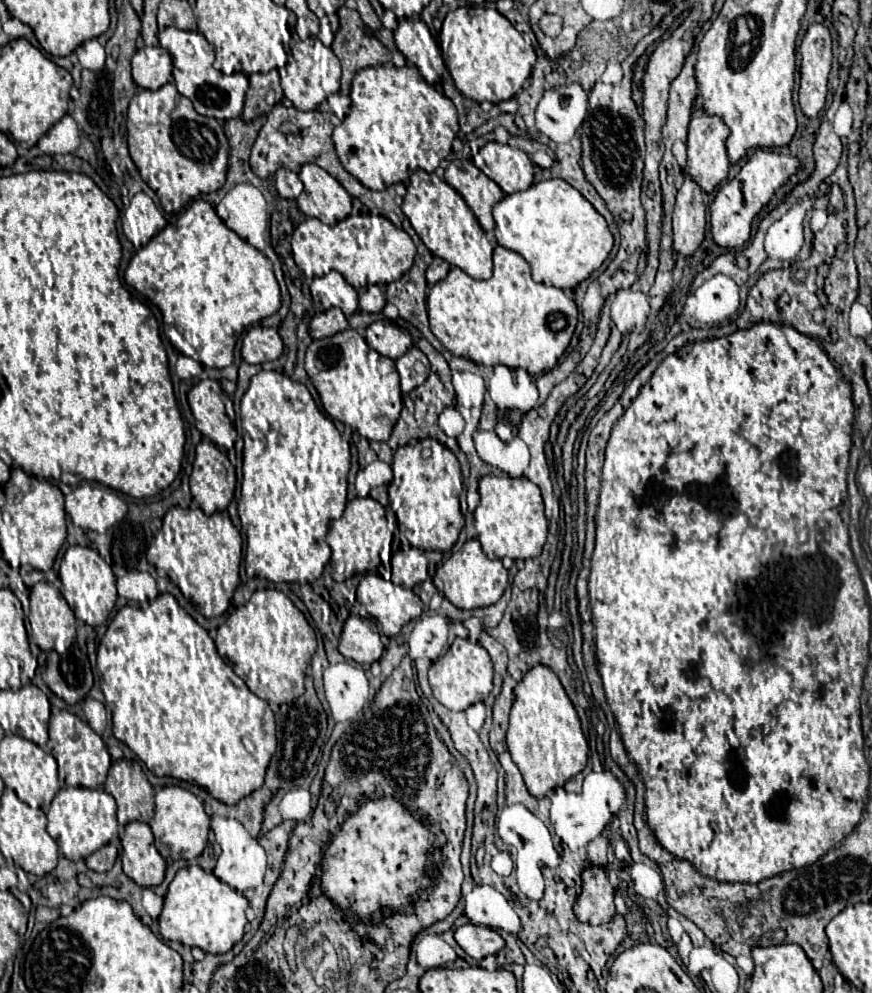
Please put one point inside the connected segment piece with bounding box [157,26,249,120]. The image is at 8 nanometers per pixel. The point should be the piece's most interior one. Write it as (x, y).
(213, 94)

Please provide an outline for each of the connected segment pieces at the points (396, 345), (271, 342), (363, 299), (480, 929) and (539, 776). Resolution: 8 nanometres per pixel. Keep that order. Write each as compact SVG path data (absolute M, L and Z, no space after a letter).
M375 320L365 332L365 340L373 350L391 360L397 360L413 346L411 334L405 328L391 324L389 320Z
M251 326L243 336L243 360L249 364L263 364L277 360L283 352L283 340L277 328Z
M365 286L359 292L359 308L362 312L371 312L377 314L385 308L385 292L379 286Z
M475 924L459 926L455 930L455 940L475 960L483 960L489 954L497 954L505 946L503 938L495 930Z
M535 666L529 670L517 686L515 696L507 730L507 748L521 770L529 794L541 800L553 790L563 788L585 768L589 746L569 696L547 666Z

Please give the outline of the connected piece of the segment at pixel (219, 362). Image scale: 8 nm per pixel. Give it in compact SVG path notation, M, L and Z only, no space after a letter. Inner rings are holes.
M195 200L175 224L167 224L131 258L125 282L161 310L171 344L209 368L229 366L243 328L281 306L269 258L229 230L205 200Z

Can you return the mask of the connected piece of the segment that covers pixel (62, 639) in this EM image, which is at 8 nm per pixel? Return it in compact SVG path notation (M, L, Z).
M39 582L31 588L29 622L33 640L41 650L63 654L75 640L75 616L59 588Z

